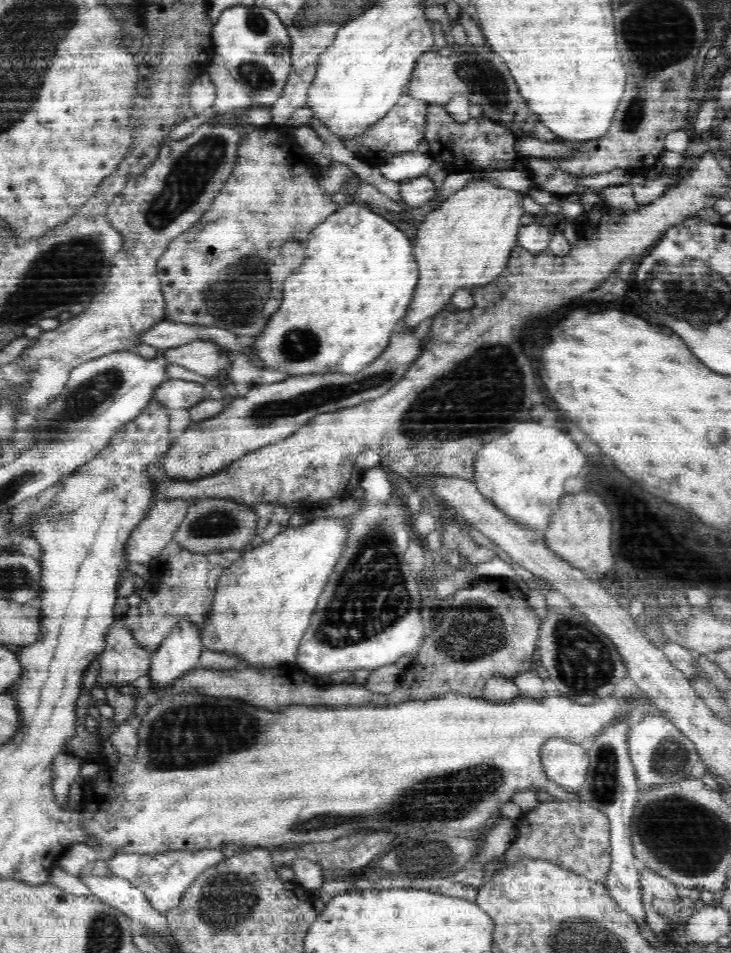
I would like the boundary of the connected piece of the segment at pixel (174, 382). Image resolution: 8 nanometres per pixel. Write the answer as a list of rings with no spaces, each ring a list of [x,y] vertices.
[[[168,378],[153,394],[158,395],[161,402],[172,410],[189,409],[208,398],[210,389],[211,387],[202,386],[200,383]]]

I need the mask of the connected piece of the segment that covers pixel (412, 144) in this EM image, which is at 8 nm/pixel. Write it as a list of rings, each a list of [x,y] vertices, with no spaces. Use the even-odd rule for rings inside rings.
[[[402,94],[396,106],[388,114],[372,124],[368,130],[345,140],[344,146],[353,152],[360,162],[365,162],[370,166],[379,166],[390,156],[398,153],[416,151],[418,144],[423,140],[428,106],[426,102],[408,94]]]

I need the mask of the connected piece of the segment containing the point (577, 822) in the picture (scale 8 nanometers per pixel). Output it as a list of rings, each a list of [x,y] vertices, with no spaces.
[[[544,797],[542,803],[515,820],[517,837],[510,848],[500,856],[503,863],[511,865],[516,859],[548,859],[569,870],[577,871],[588,879],[602,884],[611,867],[611,836],[607,814],[580,800],[562,801]]]

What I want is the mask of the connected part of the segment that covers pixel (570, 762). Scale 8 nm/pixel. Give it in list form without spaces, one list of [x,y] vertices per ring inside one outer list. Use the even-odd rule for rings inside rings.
[[[548,738],[539,747],[539,760],[542,761],[543,770],[554,785],[560,785],[568,792],[578,792],[584,784],[588,772],[588,747],[572,743],[566,738]]]

